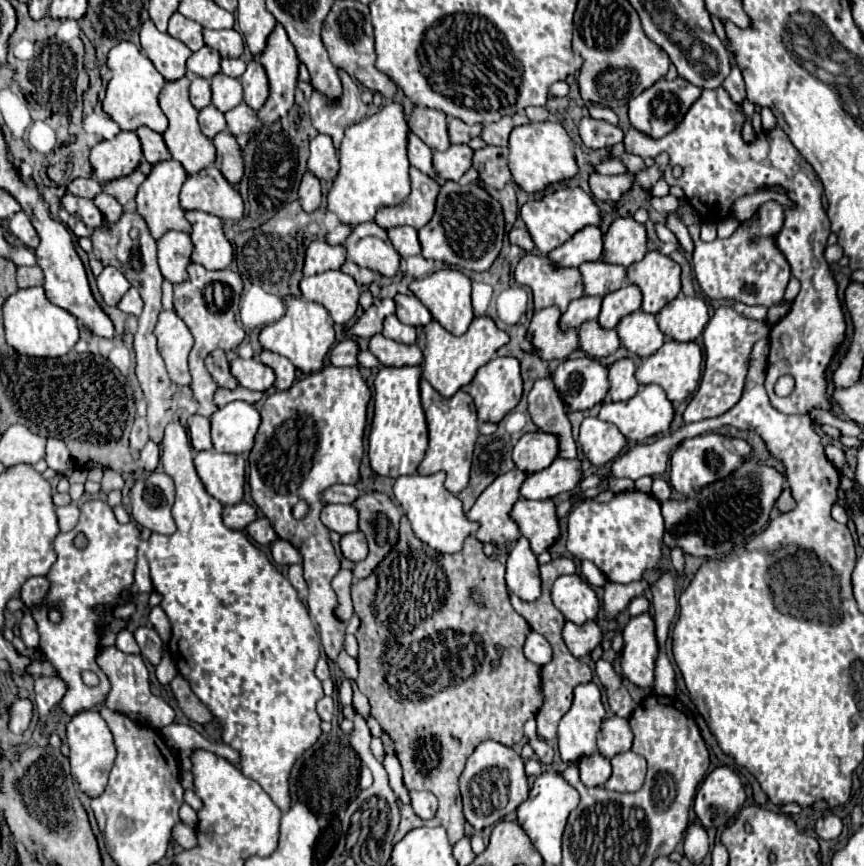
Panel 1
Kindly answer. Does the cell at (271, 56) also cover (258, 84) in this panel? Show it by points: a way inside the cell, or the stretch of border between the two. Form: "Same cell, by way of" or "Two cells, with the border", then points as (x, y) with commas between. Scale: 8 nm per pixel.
Two cells, with the border (256, 59), (265, 67), (270, 88), (267, 102), (258, 111)

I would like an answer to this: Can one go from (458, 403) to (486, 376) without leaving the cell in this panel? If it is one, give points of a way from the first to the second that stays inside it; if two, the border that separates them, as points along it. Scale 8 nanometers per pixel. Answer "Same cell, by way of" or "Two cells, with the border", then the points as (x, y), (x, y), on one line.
Two cells, with the border (463, 389), (473, 398), (477, 408), (478, 421), (481, 423)

